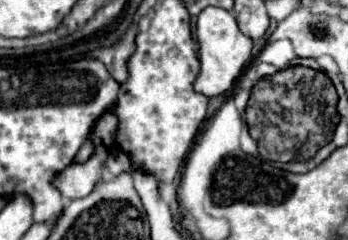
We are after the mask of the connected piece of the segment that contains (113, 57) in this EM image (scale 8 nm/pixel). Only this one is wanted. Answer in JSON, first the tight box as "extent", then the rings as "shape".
{"extent":[87,20,137,82],"shape":[[[133,20],[133,24],[127,28],[125,36],[117,42],[118,45],[90,51],[87,56],[99,58],[117,82],[125,82],[127,80],[127,58],[133,54],[136,48],[135,34],[137,34],[137,20]]]}

